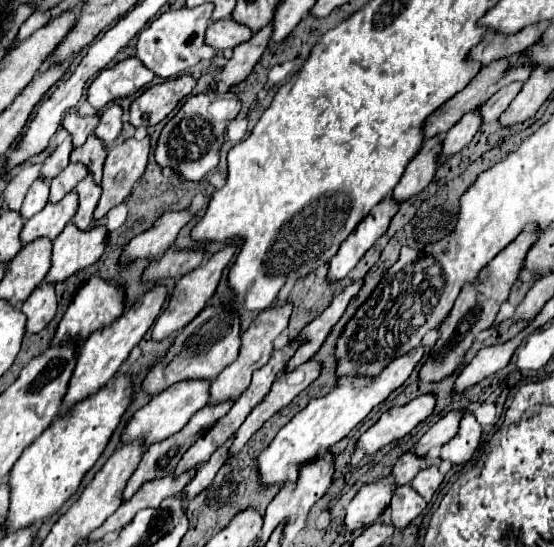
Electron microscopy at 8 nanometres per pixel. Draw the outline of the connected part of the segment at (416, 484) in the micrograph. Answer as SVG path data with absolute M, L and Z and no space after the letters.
M428 466L428 468L420 470L418 476L414 476L412 488L430 502L430 498L434 496L434 492L442 484L442 480L444 480L444 474L436 466Z

